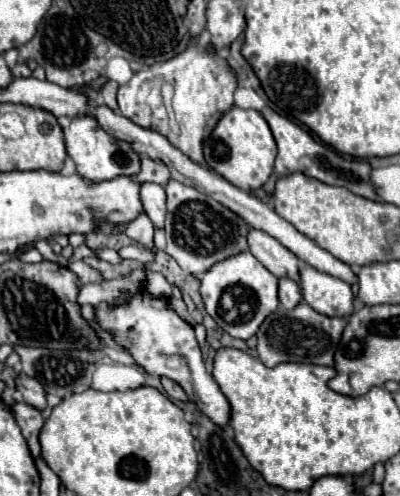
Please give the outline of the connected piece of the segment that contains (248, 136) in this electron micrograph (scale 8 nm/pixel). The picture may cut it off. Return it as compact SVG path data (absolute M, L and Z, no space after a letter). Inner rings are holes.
M232 107L222 115L214 133L204 141L206 163L216 173L226 177L232 185L238 185L240 189L246 189L246 191L258 189L268 181L268 177L274 171L276 153L278 153L278 147L276 147L274 135L266 119L262 117L262 113L258 113L256 109Z

